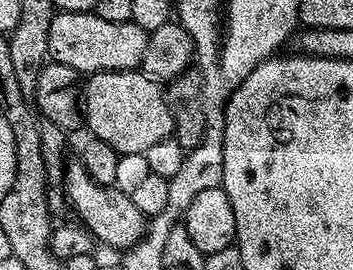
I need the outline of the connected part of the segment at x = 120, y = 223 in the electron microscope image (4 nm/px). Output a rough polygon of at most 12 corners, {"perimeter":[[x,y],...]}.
{"perimeter":[[80,161],[64,167],[77,222],[118,253],[146,232],[130,196],[98,183]]}

